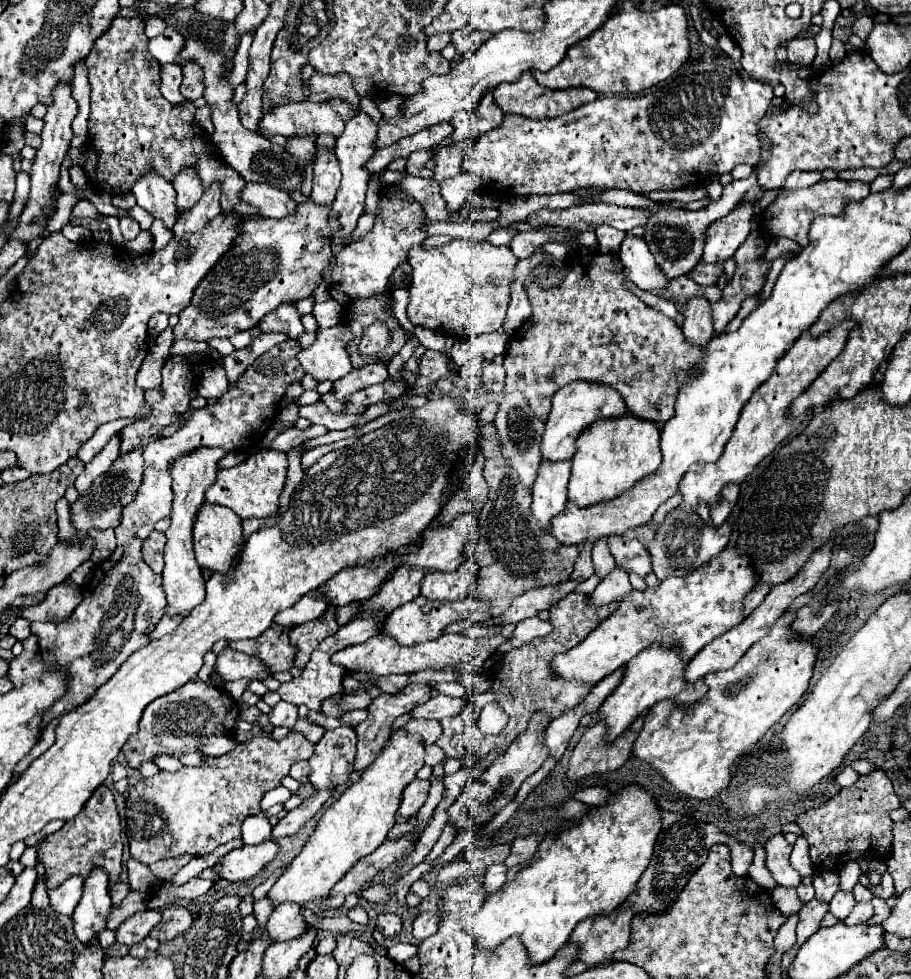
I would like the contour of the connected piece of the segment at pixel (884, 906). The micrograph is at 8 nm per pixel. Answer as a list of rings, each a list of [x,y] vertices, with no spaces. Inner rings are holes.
[[[873,896],[873,906],[875,906],[875,914],[873,914],[873,918],[867,922],[867,924],[881,924],[881,922],[885,922],[889,916],[891,916],[891,906],[889,906],[889,902],[885,900],[885,898],[879,898],[879,896]]]

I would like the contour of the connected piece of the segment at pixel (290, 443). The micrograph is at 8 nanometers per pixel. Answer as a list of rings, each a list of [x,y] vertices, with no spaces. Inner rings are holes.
[[[313,424],[313,426],[307,428],[307,430],[291,428],[291,430],[287,430],[287,432],[281,432],[281,434],[275,438],[275,442],[269,444],[269,448],[271,448],[271,450],[277,450],[277,452],[289,452],[291,448],[303,444],[305,440],[317,438],[317,436],[321,436],[321,434],[325,434],[325,432],[327,432],[327,428],[317,426],[317,424]]]

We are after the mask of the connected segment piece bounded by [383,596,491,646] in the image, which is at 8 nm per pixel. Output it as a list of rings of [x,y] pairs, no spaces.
[[[417,598],[413,602],[407,602],[405,606],[397,608],[395,612],[391,612],[383,624],[383,634],[385,636],[391,636],[395,638],[399,644],[403,646],[413,646],[413,644],[421,644],[421,642],[427,642],[427,640],[433,640],[433,638],[439,638],[443,628],[451,622],[471,622],[471,624],[477,624],[477,622],[485,622],[491,618],[489,614],[489,602],[477,602],[475,598],[465,598],[461,602],[429,602],[425,598]]]

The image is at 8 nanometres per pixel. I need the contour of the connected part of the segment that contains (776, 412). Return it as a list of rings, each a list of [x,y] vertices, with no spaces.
[[[849,320],[849,322],[835,326],[833,330],[825,332],[825,334],[821,334],[817,340],[811,338],[809,332],[803,334],[801,338],[797,338],[797,342],[785,352],[785,356],[779,358],[769,380],[765,380],[753,392],[751,400],[743,406],[735,432],[729,438],[721,458],[715,464],[693,464],[687,470],[685,478],[679,482],[679,494],[683,496],[679,508],[683,512],[687,512],[687,514],[695,512],[701,500],[707,506],[717,504],[719,492],[723,486],[743,484],[747,480],[747,476],[755,470],[755,466],[765,456],[769,456],[777,448],[777,444],[781,444],[803,422],[803,418],[799,418],[797,422],[785,422],[785,406],[789,406],[789,402],[793,402],[793,398],[797,398],[805,388],[809,388],[809,384],[837,358],[837,354],[845,346],[847,334],[853,326],[855,326],[855,322]]]

